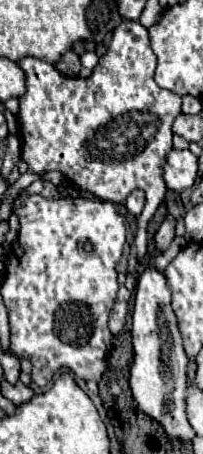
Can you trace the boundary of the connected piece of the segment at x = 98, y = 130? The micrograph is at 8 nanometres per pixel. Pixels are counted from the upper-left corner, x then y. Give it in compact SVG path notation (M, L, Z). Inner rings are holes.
M124 20L112 36L108 54L100 58L98 66L88 78L64 76L54 66L36 58L24 58L18 64L28 78L26 86L28 90L24 98L20 98L20 112L18 112L20 134L24 142L22 160L28 164L28 170L30 172L62 170L62 174L68 180L72 180L80 190L114 204L124 204L126 196L136 188L144 190L145 205L137 220L134 241L138 250L138 261L141 263L148 248L148 223L166 192L166 184L162 178L162 162L166 160L166 154L172 150L172 124L180 114L182 106L178 94L164 90L154 82L156 58L154 52L150 50L148 28L144 28L140 22Z

